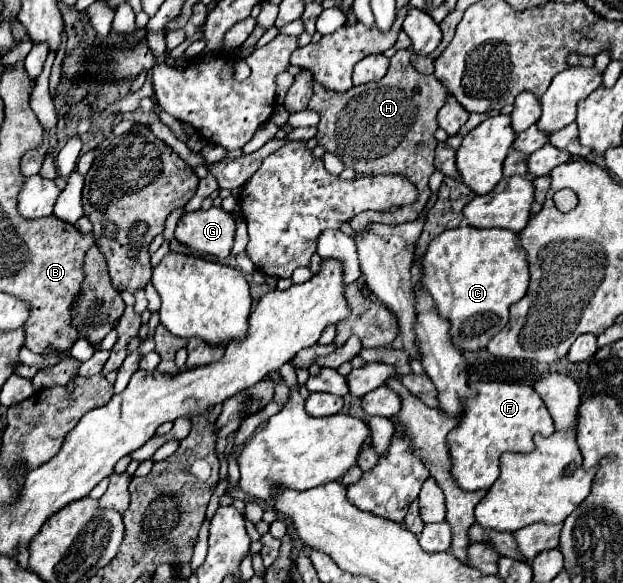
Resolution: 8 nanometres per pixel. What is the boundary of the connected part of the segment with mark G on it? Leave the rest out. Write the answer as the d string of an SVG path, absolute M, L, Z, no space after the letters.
M211 207L209 211L185 213L175 229L175 239L189 249L217 259L225 259L231 253L235 235L233 217L221 207Z

